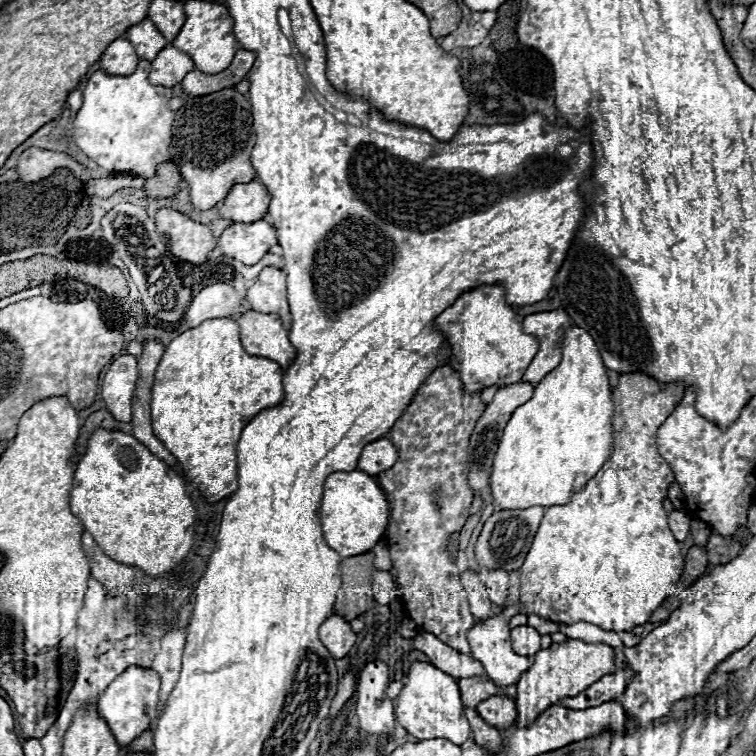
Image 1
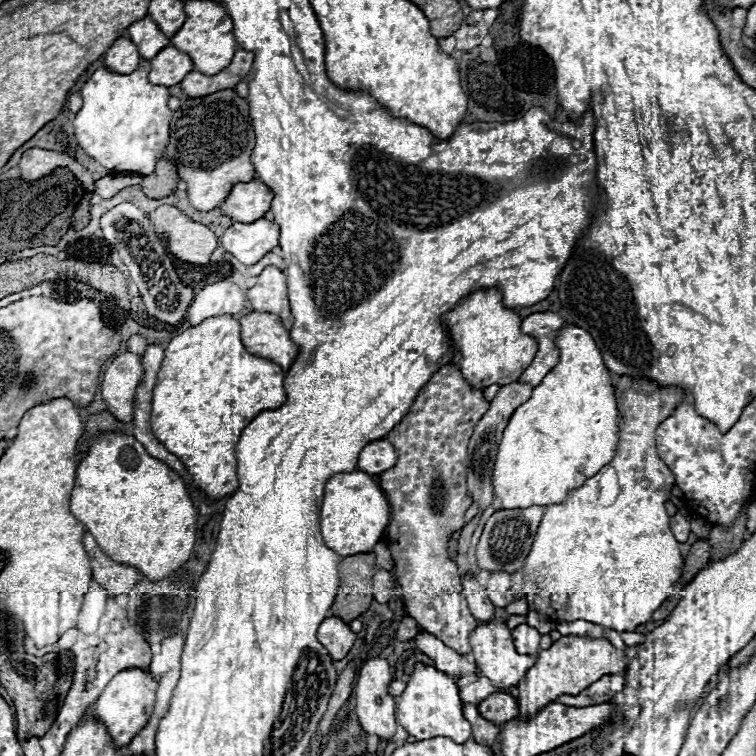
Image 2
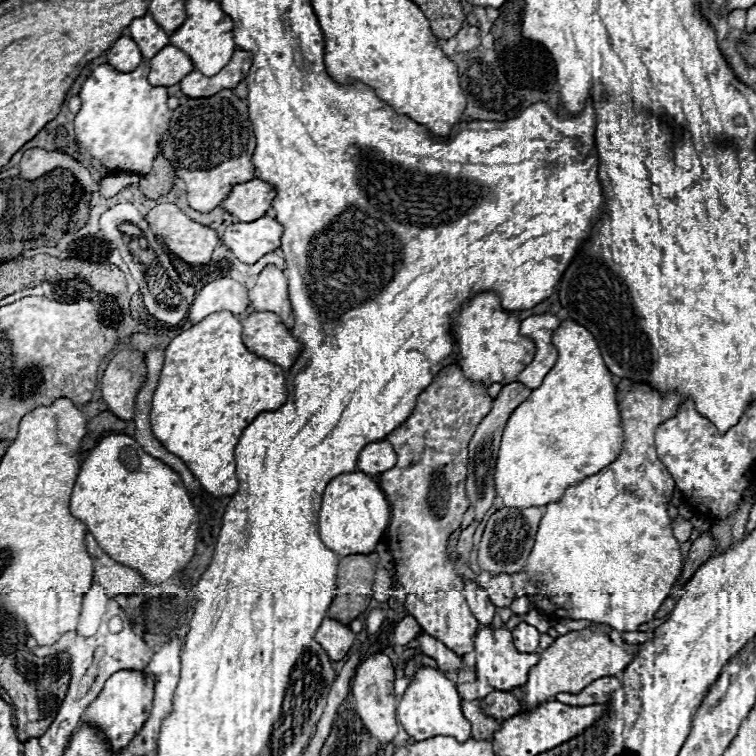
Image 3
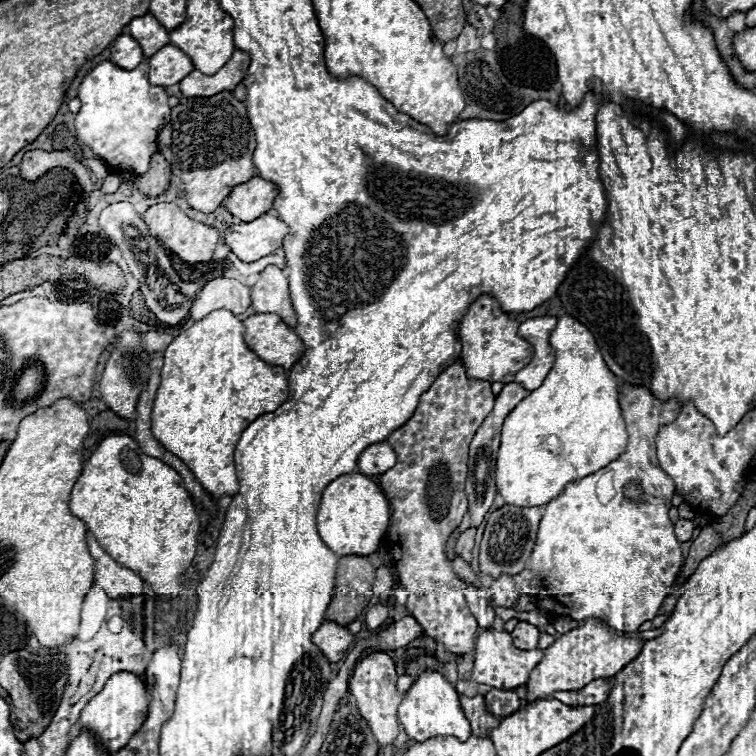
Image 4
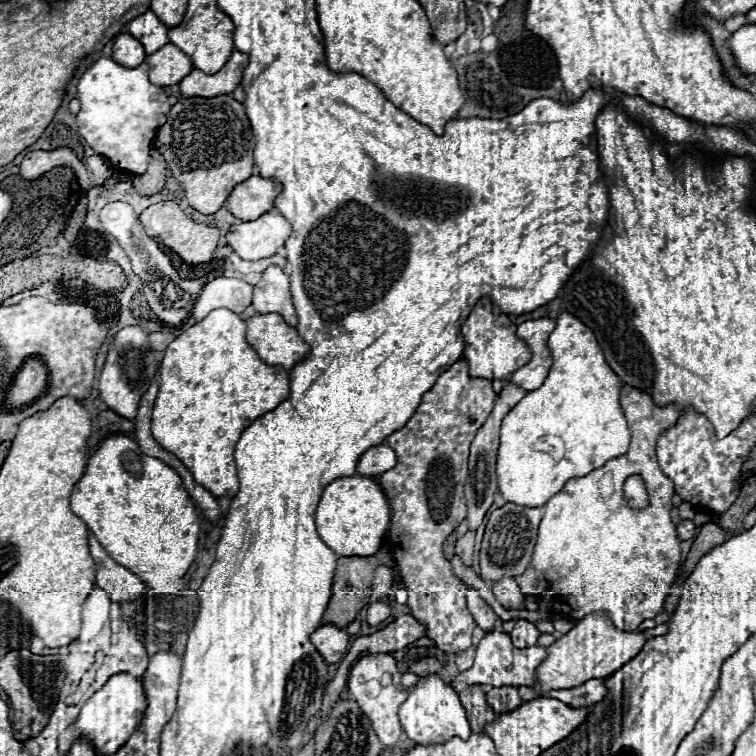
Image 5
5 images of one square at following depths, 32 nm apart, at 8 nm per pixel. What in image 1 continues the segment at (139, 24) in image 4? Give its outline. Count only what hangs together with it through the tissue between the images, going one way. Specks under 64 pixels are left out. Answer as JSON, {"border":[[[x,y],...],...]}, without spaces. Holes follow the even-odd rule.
{"border":[[[146,18],[126,30],[126,38],[136,48],[136,54],[142,60],[154,60],[156,54],[168,44],[166,38],[156,30],[156,26]]]}

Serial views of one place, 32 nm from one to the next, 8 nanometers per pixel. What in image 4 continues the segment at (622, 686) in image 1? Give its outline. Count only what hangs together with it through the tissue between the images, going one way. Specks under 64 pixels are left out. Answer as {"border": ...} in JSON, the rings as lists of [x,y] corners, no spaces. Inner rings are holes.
{"border":[[[598,678],[586,684],[586,688],[578,692],[558,692],[558,700],[566,706],[592,706],[592,704],[602,704],[610,690],[616,686],[614,678]]]}

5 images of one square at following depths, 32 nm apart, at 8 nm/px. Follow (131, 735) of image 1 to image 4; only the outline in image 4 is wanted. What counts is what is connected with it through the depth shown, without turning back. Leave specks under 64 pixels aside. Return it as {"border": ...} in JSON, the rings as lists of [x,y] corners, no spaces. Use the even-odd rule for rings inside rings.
{"border":[[[116,672],[104,684],[102,692],[98,692],[98,696],[94,696],[90,704],[86,704],[78,720],[78,726],[88,728],[100,740],[104,750],[114,754],[120,748],[124,748],[130,742],[130,738],[138,732],[138,728],[144,724],[150,708],[150,698],[152,698],[150,686],[146,684],[144,676],[132,674],[132,672]]]}

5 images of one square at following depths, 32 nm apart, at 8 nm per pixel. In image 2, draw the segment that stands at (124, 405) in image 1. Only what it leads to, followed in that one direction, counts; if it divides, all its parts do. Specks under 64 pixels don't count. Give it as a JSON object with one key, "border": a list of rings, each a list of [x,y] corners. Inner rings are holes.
{"border":[[[132,352],[116,354],[100,386],[102,398],[116,420],[120,422],[132,420],[132,400],[140,380],[142,380],[140,356]]]}

